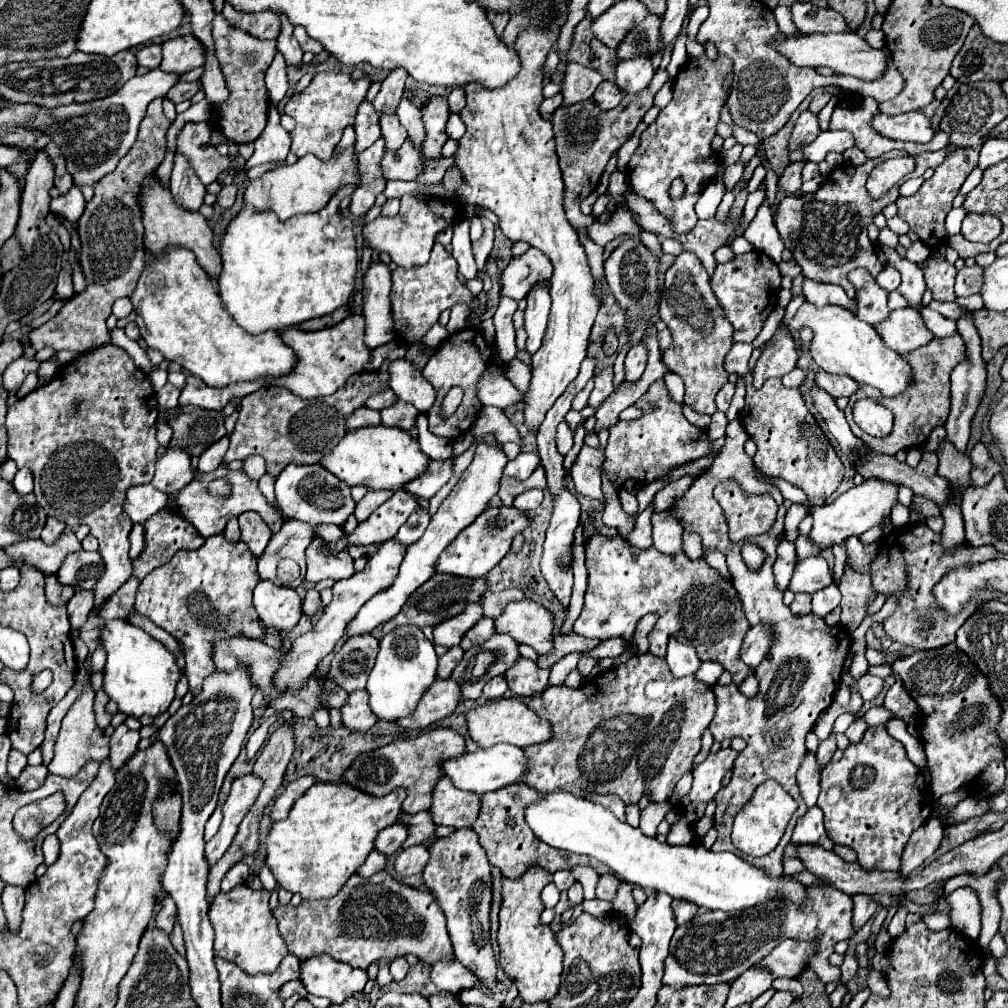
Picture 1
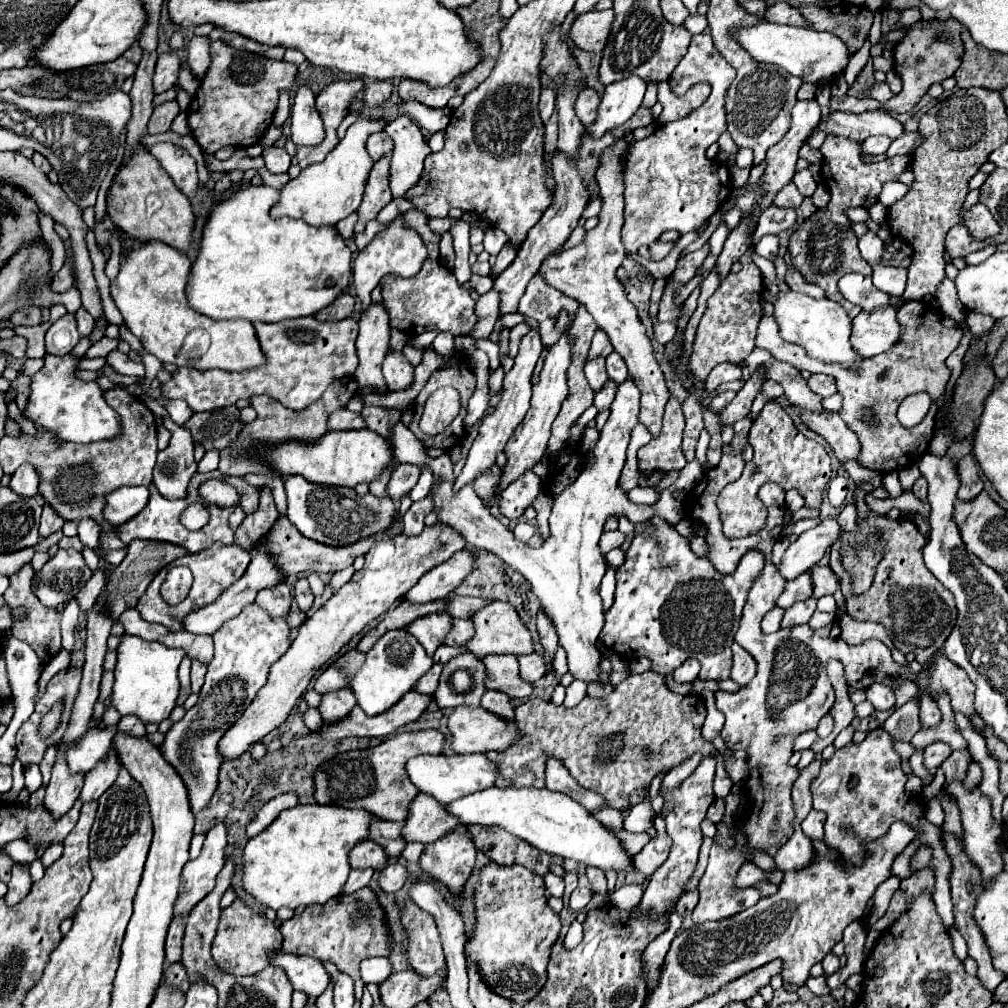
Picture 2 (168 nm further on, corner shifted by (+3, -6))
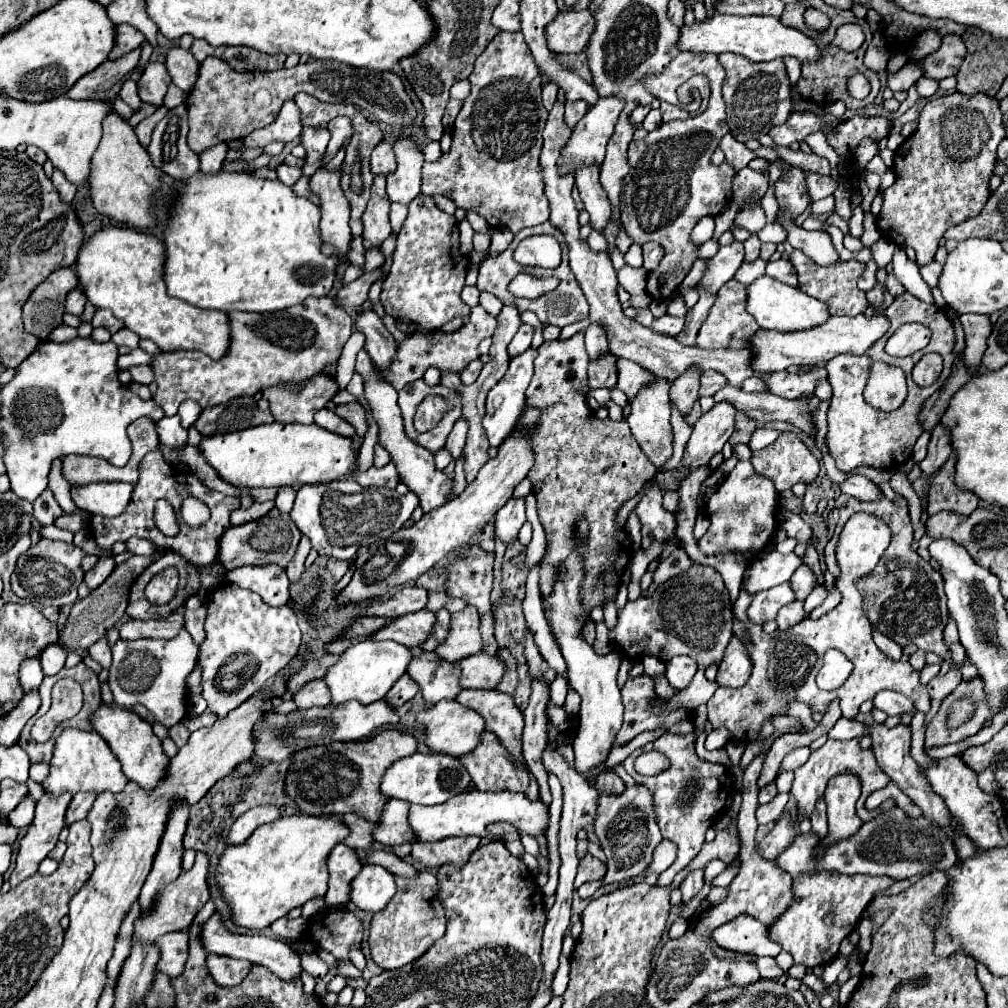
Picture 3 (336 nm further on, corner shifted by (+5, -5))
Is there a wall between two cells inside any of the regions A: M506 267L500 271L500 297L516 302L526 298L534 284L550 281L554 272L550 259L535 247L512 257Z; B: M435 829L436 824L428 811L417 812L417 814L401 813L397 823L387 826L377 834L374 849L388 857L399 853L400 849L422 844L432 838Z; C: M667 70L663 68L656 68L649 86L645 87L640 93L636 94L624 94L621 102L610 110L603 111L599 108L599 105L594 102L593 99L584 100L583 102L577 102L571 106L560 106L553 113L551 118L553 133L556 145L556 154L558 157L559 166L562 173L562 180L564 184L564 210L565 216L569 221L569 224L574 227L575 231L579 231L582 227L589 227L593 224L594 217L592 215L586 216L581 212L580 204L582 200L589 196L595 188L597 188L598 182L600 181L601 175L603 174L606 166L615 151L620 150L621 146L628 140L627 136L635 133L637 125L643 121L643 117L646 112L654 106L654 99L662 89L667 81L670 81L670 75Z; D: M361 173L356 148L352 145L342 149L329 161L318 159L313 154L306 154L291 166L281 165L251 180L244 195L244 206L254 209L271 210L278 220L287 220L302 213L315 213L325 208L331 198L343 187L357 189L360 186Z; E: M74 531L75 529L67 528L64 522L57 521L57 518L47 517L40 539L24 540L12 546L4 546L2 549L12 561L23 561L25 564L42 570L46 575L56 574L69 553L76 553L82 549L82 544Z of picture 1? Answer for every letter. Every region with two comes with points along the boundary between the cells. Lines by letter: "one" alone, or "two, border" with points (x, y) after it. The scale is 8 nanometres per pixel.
A: one
B: two, border (397, 823), (401, 823), (407, 831), (407, 835), (401, 845), (402, 848)
C: one
D: one
E: two, border (66, 527), (54, 541), (46, 543), (39, 539)

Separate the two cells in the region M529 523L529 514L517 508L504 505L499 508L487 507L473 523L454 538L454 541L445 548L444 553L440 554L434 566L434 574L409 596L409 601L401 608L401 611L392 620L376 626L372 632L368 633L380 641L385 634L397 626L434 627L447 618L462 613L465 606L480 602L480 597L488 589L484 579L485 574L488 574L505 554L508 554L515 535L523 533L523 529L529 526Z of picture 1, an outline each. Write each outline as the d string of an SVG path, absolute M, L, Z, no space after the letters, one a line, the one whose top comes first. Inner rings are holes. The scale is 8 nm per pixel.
M499 506L499 508L487 507L487 509L469 524L467 528L454 538L454 541L440 554L434 566L434 573L450 574L465 578L482 578L489 573L501 559L508 554L511 543L517 533L523 533L523 529L529 526L529 514L523 513L514 507Z
M434 573L427 582L423 583L411 596L409 601L401 608L392 620L388 620L384 624L376 626L372 634L377 641L383 639L383 636L391 630L397 628L397 626L412 625L423 628L425 626L438 625L438 623L456 616L456 614L462 613L465 610L465 606L472 605L472 603L480 602L480 597L484 595L484 591L488 589L488 584L485 583L484 577L482 578L465 578L459 576L450 576L450 574Z

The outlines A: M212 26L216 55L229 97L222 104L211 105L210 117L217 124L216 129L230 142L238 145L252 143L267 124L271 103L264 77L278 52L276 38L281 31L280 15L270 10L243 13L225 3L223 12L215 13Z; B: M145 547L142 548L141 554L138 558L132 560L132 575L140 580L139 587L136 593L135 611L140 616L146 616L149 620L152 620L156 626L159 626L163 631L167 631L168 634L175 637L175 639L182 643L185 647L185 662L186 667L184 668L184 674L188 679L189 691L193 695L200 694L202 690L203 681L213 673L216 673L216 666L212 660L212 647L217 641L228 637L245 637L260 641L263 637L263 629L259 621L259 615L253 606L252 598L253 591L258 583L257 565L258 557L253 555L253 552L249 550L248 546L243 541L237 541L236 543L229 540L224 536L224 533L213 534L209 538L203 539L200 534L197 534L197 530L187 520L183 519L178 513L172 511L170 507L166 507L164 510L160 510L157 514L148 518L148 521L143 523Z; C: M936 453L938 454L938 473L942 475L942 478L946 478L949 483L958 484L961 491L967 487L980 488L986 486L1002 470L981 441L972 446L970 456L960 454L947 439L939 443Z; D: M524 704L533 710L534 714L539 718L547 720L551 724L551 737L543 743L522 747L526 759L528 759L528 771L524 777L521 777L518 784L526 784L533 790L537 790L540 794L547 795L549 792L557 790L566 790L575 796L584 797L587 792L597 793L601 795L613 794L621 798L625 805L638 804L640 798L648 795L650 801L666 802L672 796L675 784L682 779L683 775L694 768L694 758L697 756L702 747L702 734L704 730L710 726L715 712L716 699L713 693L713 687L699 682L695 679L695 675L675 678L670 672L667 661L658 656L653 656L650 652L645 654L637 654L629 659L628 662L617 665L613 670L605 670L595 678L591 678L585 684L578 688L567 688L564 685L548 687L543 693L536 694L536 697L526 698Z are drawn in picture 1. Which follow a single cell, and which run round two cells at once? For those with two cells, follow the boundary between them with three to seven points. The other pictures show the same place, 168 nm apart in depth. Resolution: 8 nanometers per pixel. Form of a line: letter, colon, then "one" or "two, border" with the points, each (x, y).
A: two, border (222, 13), (222, 16), (234, 27), (250, 33), (259, 39), (275, 40)
B: two, border (205, 539), (196, 549), (180, 549), (170, 560), (158, 565), (140, 581)
C: two, border (968, 456), (970, 461), (968, 474), (970, 486)
D: one

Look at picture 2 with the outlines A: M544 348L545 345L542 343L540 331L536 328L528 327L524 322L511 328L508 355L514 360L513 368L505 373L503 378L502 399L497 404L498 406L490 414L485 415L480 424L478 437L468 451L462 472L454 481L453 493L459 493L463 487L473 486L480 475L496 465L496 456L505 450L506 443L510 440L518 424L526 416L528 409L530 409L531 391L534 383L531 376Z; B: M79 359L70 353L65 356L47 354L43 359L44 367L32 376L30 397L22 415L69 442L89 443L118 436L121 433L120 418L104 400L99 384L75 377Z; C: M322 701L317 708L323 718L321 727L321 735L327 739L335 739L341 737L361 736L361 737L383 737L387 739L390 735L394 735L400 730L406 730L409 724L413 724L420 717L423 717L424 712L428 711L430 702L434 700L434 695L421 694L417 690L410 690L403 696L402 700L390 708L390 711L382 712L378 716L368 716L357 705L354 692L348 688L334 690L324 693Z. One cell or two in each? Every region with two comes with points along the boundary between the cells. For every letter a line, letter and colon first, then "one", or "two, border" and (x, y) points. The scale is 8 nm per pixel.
A: two, border (530, 327), (519, 341), (513, 358)
B: one
C: two, border (357, 705), (346, 717), (336, 723), (323, 723)

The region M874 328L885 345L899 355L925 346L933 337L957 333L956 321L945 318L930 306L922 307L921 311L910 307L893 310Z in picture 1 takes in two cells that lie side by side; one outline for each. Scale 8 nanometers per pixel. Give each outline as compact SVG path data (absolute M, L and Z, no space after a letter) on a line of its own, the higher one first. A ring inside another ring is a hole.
M930 306L922 307L920 314L934 337L947 337L957 333L956 321L945 318L939 312L932 310Z
M906 307L890 312L888 318L874 325L876 333L891 350L899 355L925 346L934 335L927 329L920 311Z

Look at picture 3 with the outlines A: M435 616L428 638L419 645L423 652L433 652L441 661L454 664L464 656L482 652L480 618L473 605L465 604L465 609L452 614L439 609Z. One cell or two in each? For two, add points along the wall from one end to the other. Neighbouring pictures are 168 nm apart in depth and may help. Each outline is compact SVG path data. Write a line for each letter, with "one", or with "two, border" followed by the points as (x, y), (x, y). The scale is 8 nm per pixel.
A: two, border (451, 614), (443, 641), (433, 652)

